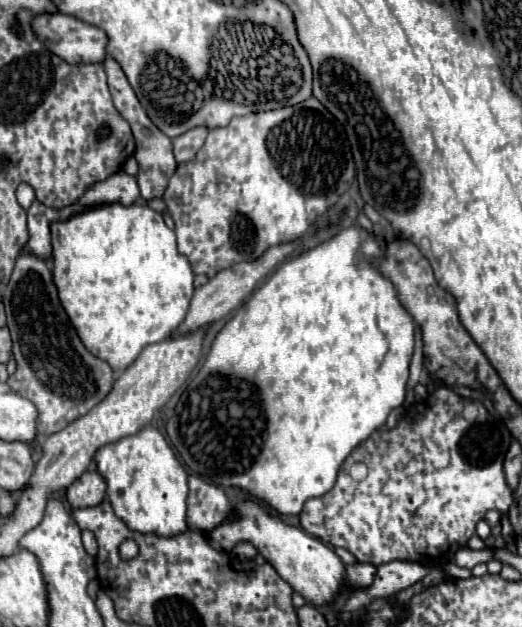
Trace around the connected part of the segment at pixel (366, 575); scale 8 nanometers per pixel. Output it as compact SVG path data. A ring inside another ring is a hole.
M354 564L348 566L348 574L346 574L346 582L348 588L362 588L362 586L370 586L374 582L376 576L376 566L372 564Z

